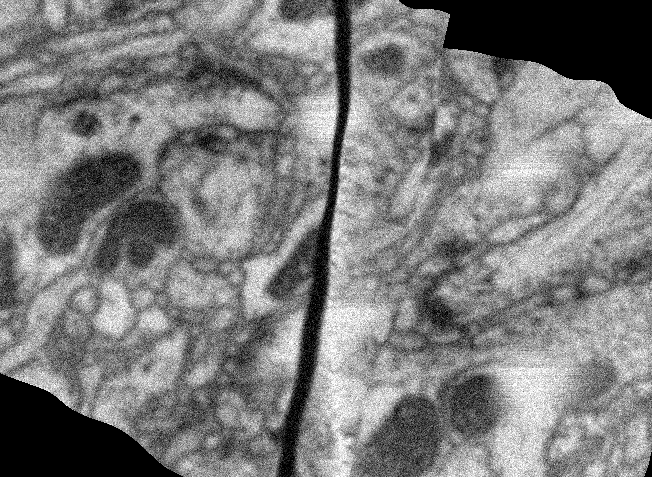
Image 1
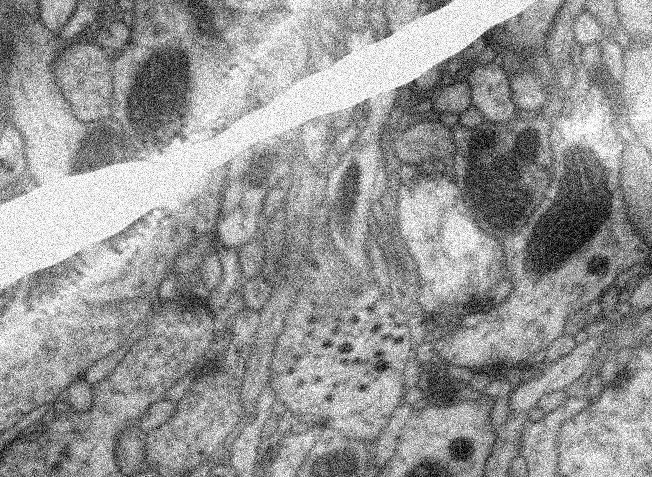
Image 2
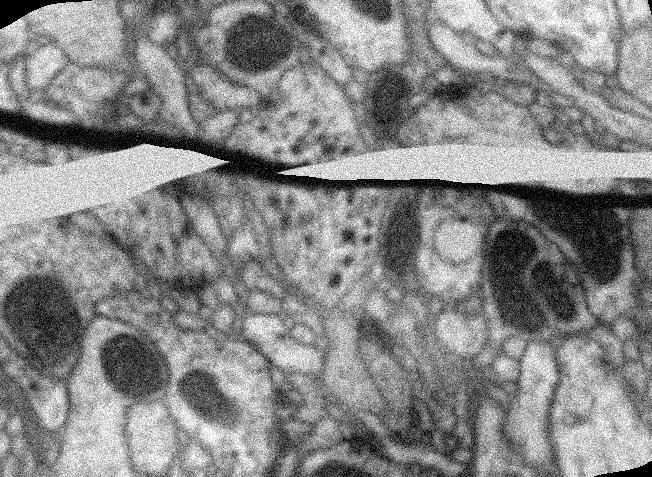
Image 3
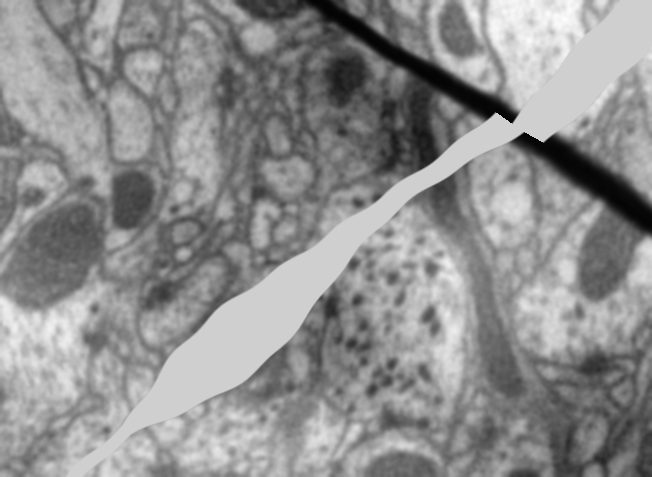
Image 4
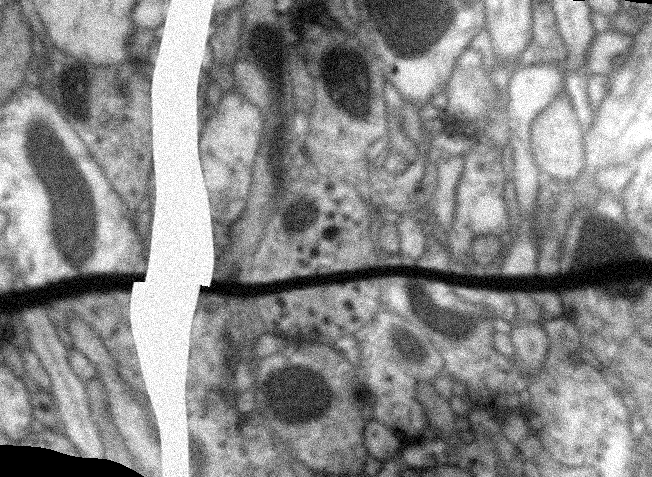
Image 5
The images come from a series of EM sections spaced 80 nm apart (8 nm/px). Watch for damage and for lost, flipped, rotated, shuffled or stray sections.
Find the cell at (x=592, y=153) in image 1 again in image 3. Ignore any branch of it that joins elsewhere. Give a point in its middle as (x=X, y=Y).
(x=43, y=65)

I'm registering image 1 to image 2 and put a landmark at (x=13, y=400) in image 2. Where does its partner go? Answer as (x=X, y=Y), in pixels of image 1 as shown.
(x=651, y=299)

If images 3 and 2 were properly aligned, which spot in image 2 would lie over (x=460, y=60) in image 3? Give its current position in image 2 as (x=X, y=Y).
(x=518, y=396)

